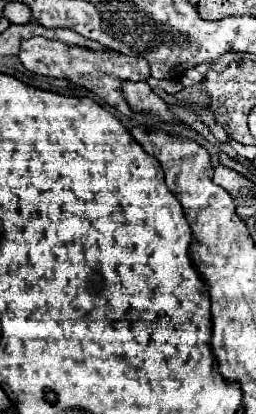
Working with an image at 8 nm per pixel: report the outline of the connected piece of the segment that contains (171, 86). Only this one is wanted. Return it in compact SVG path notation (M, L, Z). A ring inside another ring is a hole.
M149 77L147 83L149 83L151 89L155 89L157 93L171 93L171 95L175 95L177 91L181 91L181 83L179 83L179 81L157 81L157 79Z

